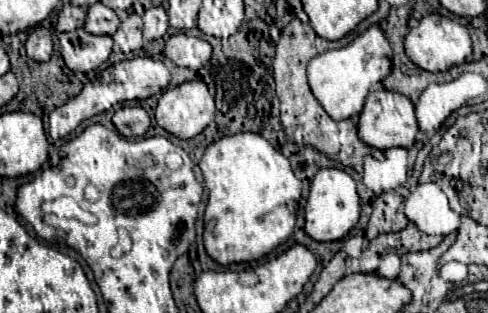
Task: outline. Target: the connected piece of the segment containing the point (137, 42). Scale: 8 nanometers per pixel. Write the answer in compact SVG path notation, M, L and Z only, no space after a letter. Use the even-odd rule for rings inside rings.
M137 1L133 5L133 9L134 12L120 24L120 28L118 28L116 34L112 36L116 48L122 50L124 54L130 54L130 52L134 52L134 50L140 50L143 46L142 15L144 8Z

